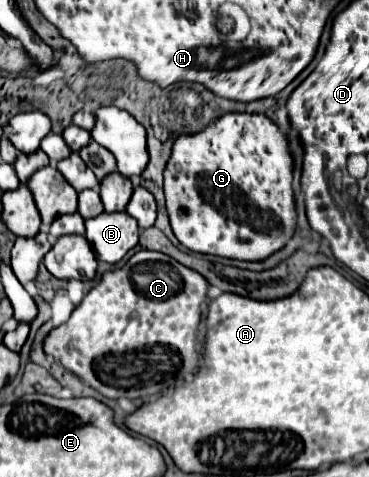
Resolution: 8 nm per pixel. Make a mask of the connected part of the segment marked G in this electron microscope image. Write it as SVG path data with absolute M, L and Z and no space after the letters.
M225 112L225 114L221 114L221 118L209 122L209 126L205 130L195 132L195 134L181 134L175 140L175 144L173 144L173 154L171 154L169 162L167 162L165 182L163 182L165 202L167 202L167 212L169 212L173 234L191 252L215 254L215 256L223 256L223 258L231 258L231 260L261 262L261 260L269 258L271 254L275 254L277 250L281 250L293 238L293 234L295 234L295 228L297 228L297 208L295 208L295 194L293 194L293 186L291 184L293 184L293 156L289 152L287 136L279 130L279 126L275 126L273 120L269 120L265 114Z

